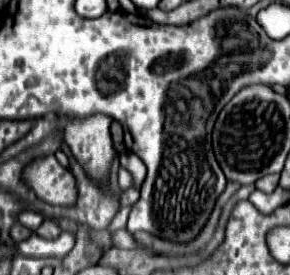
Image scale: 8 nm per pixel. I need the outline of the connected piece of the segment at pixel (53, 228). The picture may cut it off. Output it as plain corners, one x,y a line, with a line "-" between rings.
46,219
43,221
41,226
35,230
35,234
37,234
37,236
41,236
41,238
55,239
59,234
61,234
61,231
62,230
57,222

